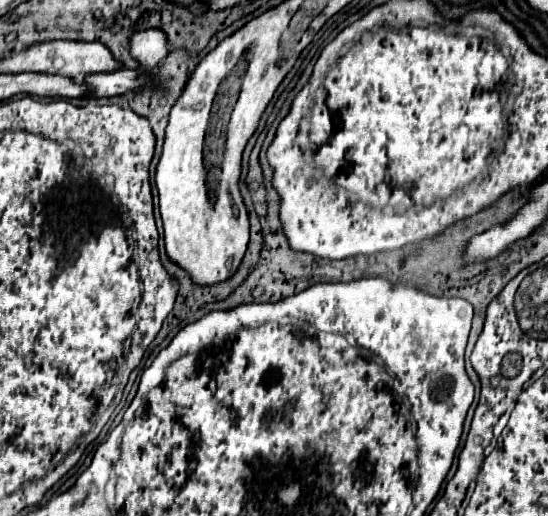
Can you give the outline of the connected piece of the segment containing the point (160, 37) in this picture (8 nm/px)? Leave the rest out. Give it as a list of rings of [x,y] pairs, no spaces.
[[[146,29],[146,31],[134,31],[132,35],[132,55],[142,65],[142,71],[154,67],[160,59],[166,57],[168,43],[166,35],[160,29]]]

